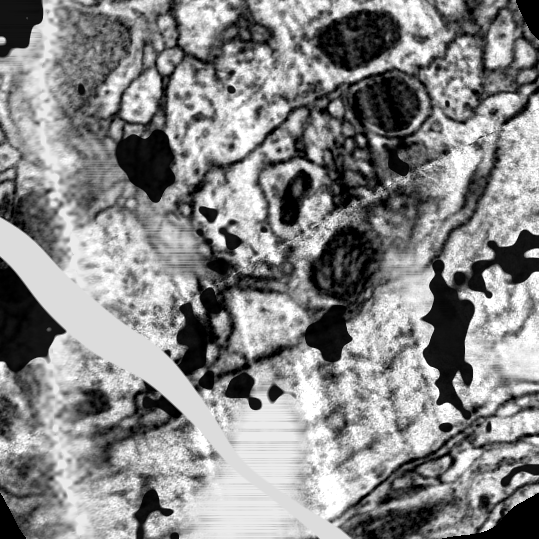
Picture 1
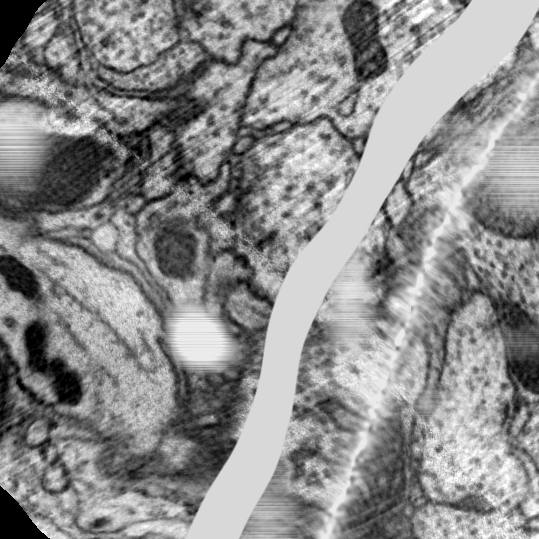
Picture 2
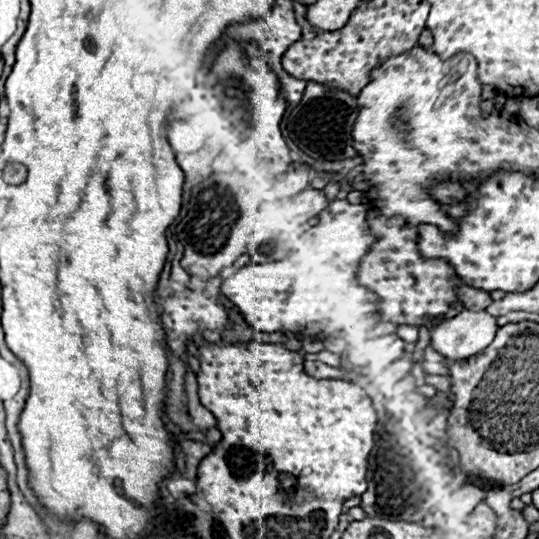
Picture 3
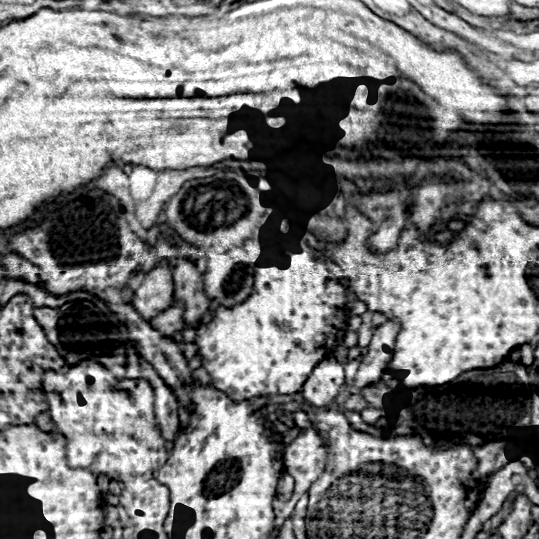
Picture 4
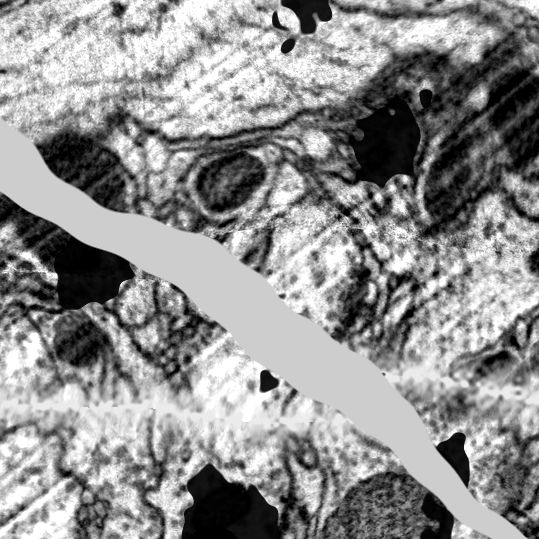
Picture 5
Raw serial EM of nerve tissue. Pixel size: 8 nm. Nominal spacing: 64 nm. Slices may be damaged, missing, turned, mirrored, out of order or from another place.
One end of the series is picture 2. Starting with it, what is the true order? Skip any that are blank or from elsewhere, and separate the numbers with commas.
2, 5, 4, 3, 1

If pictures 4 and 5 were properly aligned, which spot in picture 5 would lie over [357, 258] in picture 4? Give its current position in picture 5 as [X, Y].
[369, 210]

